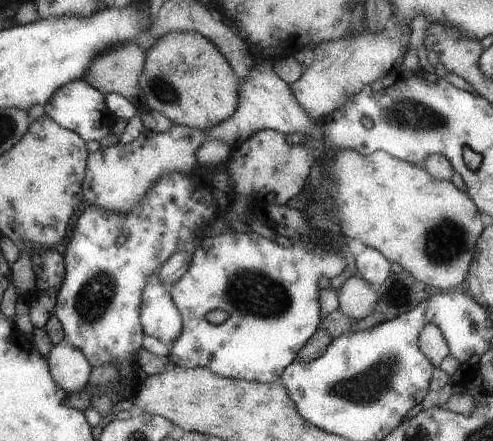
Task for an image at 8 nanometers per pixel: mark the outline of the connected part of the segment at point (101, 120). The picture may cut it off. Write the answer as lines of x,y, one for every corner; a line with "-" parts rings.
83,78
72,81
59,89
52,101
45,105
45,110
47,115
54,117
63,127
80,133
87,141
93,139
101,141
113,133
117,119
115,112
107,103
107,96
108,94
99,91

